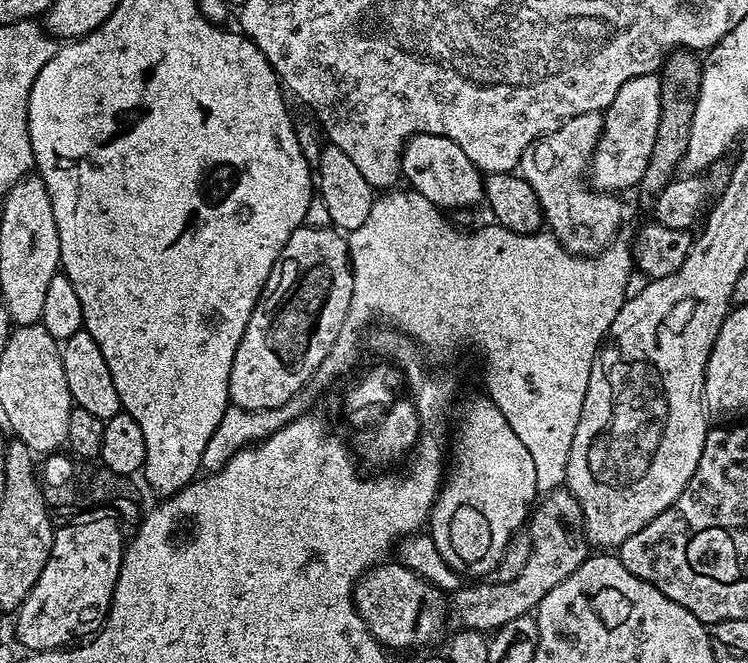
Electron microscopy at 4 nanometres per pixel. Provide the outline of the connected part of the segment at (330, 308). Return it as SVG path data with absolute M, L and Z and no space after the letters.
M302 226L294 230L294 234L290 234L290 242L286 242L282 254L278 254L274 262L274 270L270 270L270 278L265 282L262 294L250 314L250 322L246 322L242 342L238 342L234 366L230 366L229 401L237 408L277 408L290 402L290 398L294 398L294 394L298 394L298 390L310 382L314 370L322 366L326 354L330 354L330 346L334 346L346 322L353 290L354 278L348 258L347 239L332 226Z

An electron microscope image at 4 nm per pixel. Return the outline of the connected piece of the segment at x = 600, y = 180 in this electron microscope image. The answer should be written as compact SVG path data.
M656 72L630 78L630 82L624 83L622 90L614 94L614 102L610 102L610 106L602 113L604 132L592 155L590 180L592 176L594 187L604 192L624 192L627 188L635 189L639 185L642 174L646 174L646 162L650 162L650 150L654 150L654 142L658 138L658 114L662 114L662 86Z

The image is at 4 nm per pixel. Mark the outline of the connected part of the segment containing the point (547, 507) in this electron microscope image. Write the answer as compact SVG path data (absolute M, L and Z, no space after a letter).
M561 486L555 492L547 493L533 507L530 519L526 524L526 530L530 534L530 559L526 561L525 569L522 570L518 578L514 578L514 581L510 583L484 580L471 583L474 585L470 587L467 585L455 593L452 598L450 616L451 625L454 624L453 627L460 630L492 632L513 618L535 613L542 598L546 598L546 594L550 594L550 590L554 590L554 586L558 586L558 582L566 582L566 578L570 578L570 574L574 574L574 570L578 570L578 566L582 566L582 562L590 555L590 545L584 531L584 515L580 512L580 503L572 497L572 493L568 491L567 487Z

